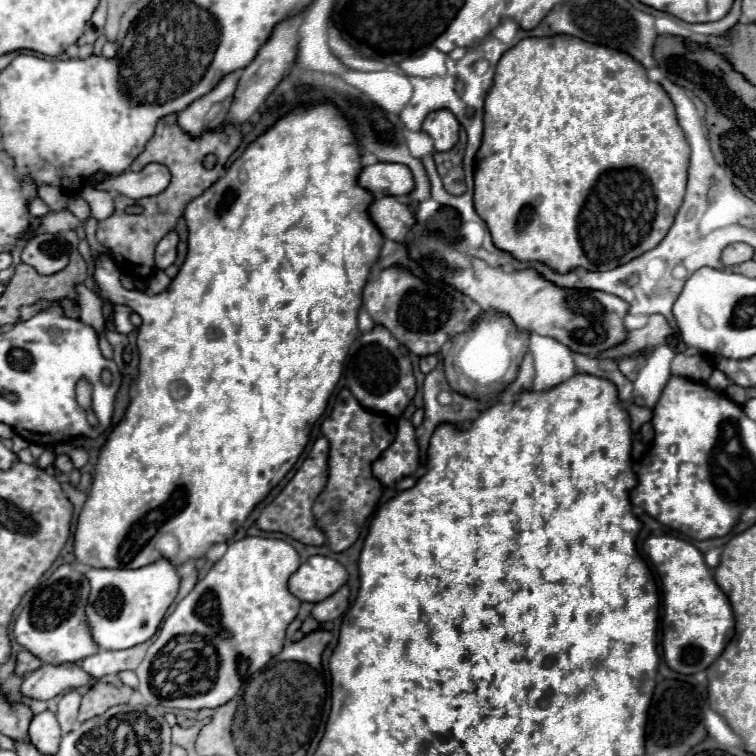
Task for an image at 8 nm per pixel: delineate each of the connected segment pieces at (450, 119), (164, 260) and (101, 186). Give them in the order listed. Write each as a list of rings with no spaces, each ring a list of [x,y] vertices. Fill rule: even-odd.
[[[442,108],[442,110],[434,110],[426,116],[426,120],[422,124],[422,130],[432,136],[434,148],[438,152],[446,152],[458,142],[460,124],[450,110]]]
[[[172,230],[168,232],[160,244],[156,246],[156,268],[158,270],[166,270],[170,264],[174,264],[176,260],[176,246],[178,246],[178,234]]]
[[[148,164],[140,172],[126,170],[122,174],[110,176],[102,182],[96,184],[98,190],[108,190],[108,192],[118,192],[128,198],[146,198],[160,194],[170,182],[170,172],[164,164]]]

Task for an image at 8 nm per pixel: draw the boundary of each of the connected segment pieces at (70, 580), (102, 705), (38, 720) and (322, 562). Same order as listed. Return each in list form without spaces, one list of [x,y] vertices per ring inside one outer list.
[[[62,564],[50,578],[38,584],[32,604],[22,608],[18,614],[14,622],[14,640],[38,656],[42,664],[66,664],[92,656],[98,646],[88,632],[84,616],[88,592],[90,586],[86,576],[78,570],[72,570],[70,564]]]
[[[96,682],[84,696],[82,696],[82,706],[80,706],[80,716],[78,722],[86,722],[88,718],[94,718],[98,714],[104,714],[108,708],[116,704],[126,704],[132,696],[132,688],[116,688],[112,684]]]
[[[46,710],[32,718],[30,722],[30,742],[42,752],[42,754],[54,754],[58,750],[62,732],[56,720],[56,714]]]
[[[312,556],[290,576],[288,590],[302,602],[320,602],[332,596],[346,580],[348,572],[340,562],[328,556]]]

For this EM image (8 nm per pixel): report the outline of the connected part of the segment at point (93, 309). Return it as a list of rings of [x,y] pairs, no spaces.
[[[78,284],[80,288],[76,288],[80,292],[80,298],[78,298],[78,304],[80,304],[80,320],[84,324],[88,324],[90,328],[96,330],[96,334],[100,336],[102,330],[104,330],[104,316],[102,316],[102,298],[88,290],[84,284]]]

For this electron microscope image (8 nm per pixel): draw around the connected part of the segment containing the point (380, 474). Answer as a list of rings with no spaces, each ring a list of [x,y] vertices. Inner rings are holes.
[[[400,418],[396,440],[372,464],[372,472],[384,486],[394,488],[396,480],[412,476],[418,464],[420,464],[420,458],[418,458],[418,444],[414,438],[414,426],[410,420]]]

